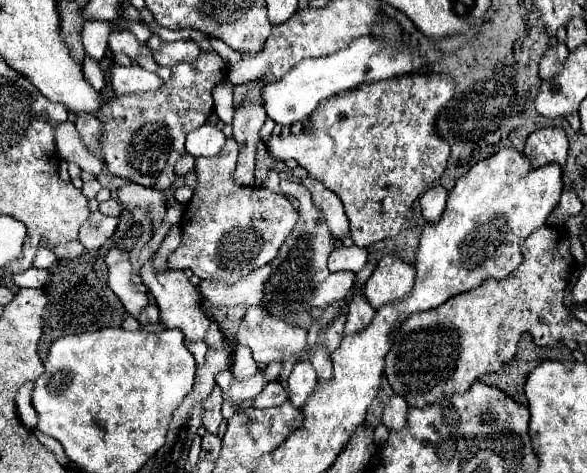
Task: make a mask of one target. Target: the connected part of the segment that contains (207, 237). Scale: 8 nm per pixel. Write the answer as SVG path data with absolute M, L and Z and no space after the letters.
M228 138L216 156L196 158L198 186L194 188L194 196L192 196L190 204L186 206L184 218L180 222L180 226L184 230L184 240L168 256L170 268L182 268L182 270L190 268L202 280L222 280L226 284L232 284L238 278L248 276L252 270L274 260L282 242L292 232L292 228L298 220L298 210L292 206L292 202L286 196L280 196L264 186L250 188L250 186L234 184L232 172L236 168L236 158L238 158L238 144L234 138Z

